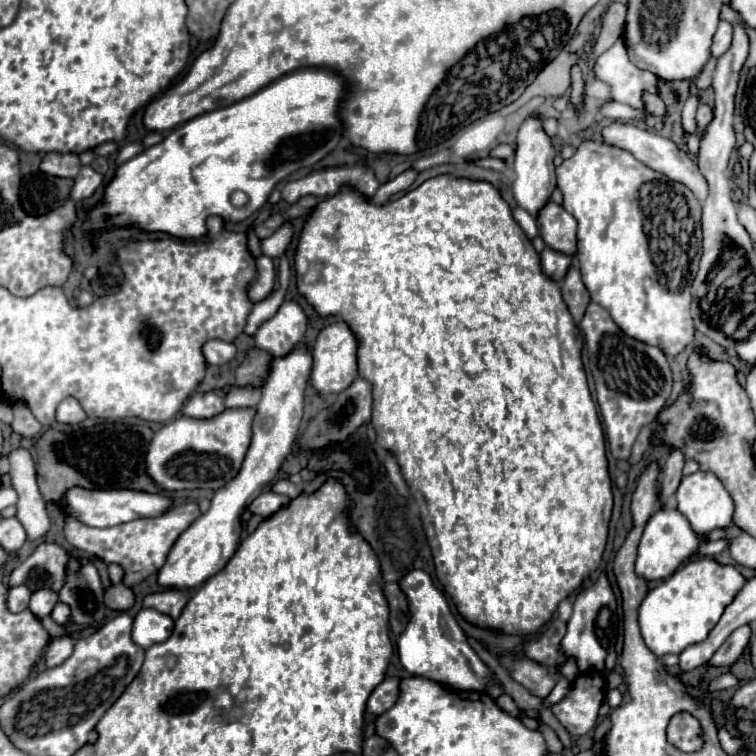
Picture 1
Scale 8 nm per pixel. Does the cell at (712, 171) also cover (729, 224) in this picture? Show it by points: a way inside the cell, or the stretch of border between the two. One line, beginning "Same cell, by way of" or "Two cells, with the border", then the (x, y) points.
Same cell, by way of (730, 223)

